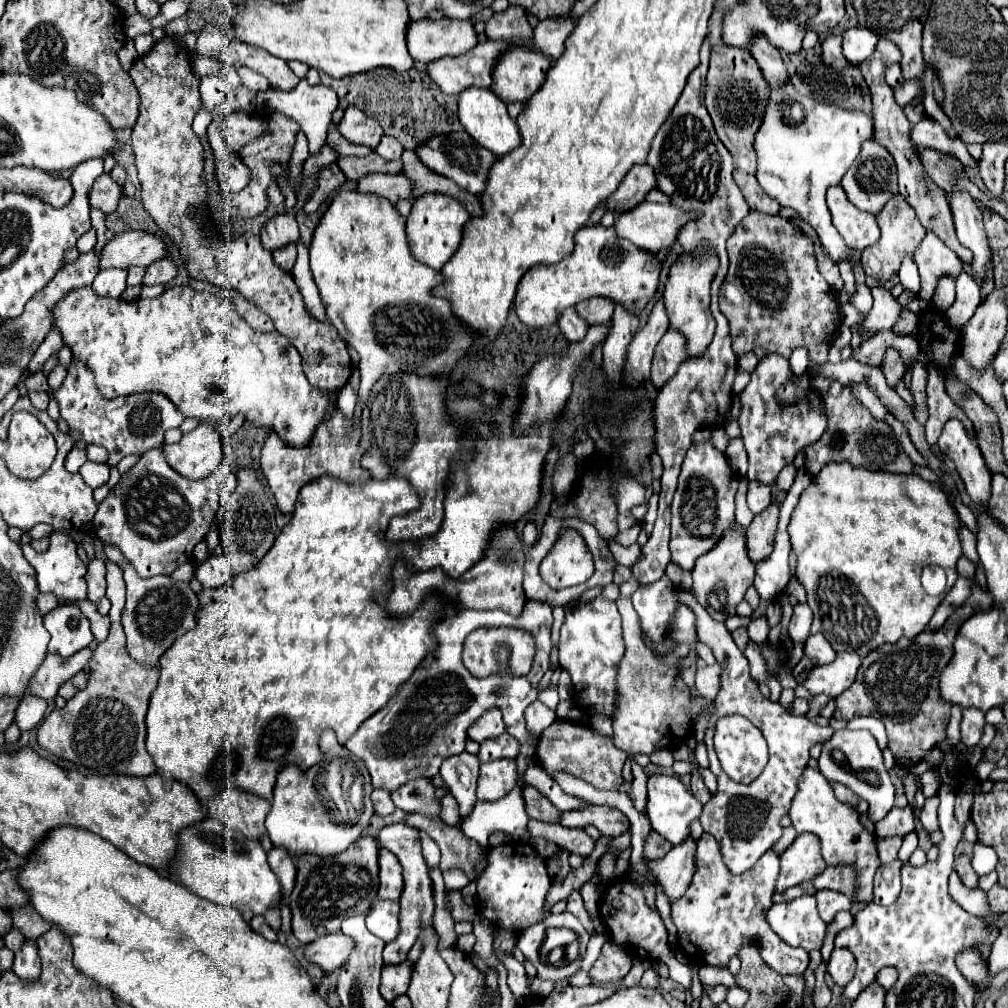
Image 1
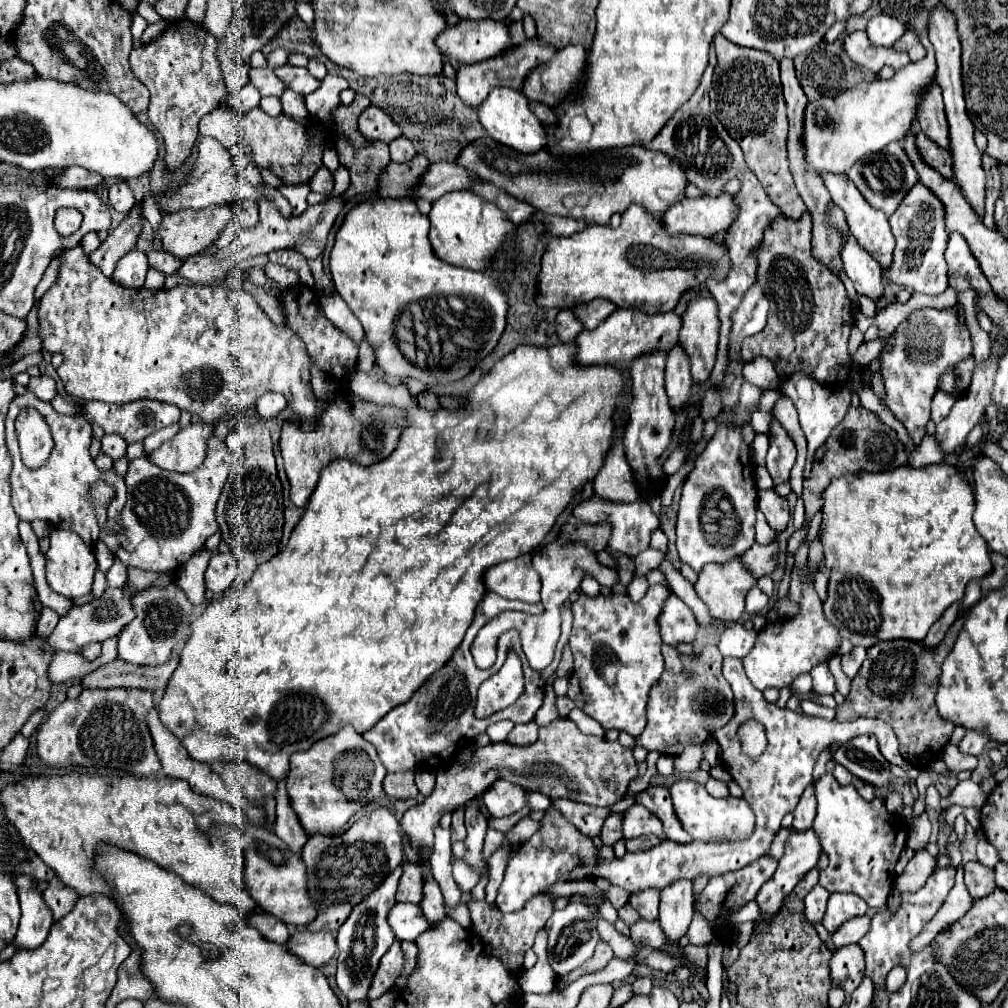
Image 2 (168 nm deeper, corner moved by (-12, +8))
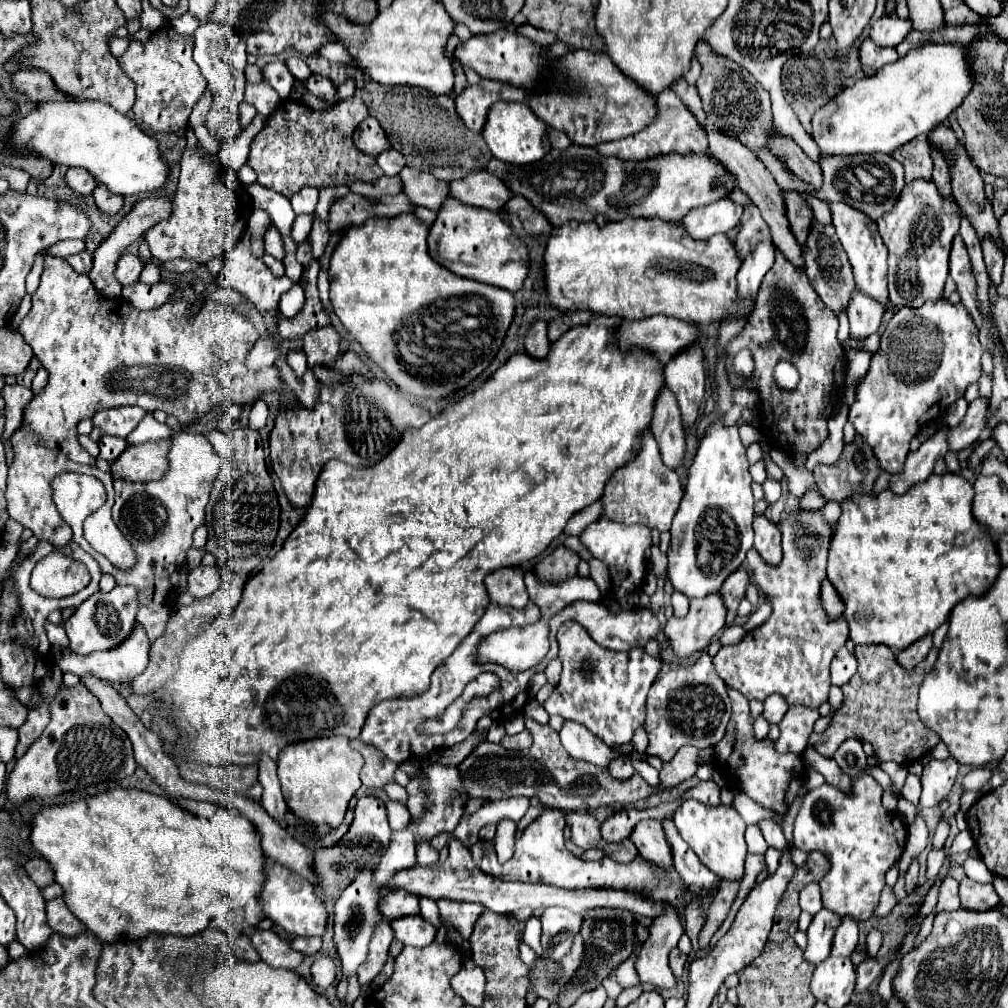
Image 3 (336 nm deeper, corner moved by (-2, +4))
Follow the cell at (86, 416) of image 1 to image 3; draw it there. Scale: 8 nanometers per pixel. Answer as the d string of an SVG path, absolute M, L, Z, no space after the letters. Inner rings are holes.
M112 407L112 409L102 409L94 415L94 425L102 429L106 435L116 435L116 437L126 437L132 433L138 425L138 421L144 417L146 411L140 407Z

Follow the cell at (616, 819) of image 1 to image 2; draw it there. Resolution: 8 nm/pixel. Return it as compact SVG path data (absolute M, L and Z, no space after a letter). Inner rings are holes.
M634 803L622 813L622 829L624 829L624 839L632 839L640 835L666 837L662 831L660 819L652 815L644 805L638 805L638 803Z

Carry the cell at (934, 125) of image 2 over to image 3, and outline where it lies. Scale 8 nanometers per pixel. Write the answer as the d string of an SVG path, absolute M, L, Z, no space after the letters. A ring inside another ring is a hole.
M938 125L932 133L930 133L930 143L936 145L938 149L942 149L950 161L950 177L952 177L952 195L956 199L956 203L960 205L962 209L962 215L970 221L970 225L974 227L976 235L980 241L984 241L986 237L990 237L992 241L998 241L998 249L1004 251L1004 245L1002 245L1002 239L998 237L998 219L994 217L992 213L992 203L986 199L984 195L984 181L982 181L982 175L978 171L978 167L970 161L970 157L966 157L966 149L958 143L954 131L950 127L944 127L944 125Z

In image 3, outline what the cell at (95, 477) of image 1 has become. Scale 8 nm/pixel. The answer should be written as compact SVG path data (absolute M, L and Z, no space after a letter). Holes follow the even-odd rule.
M50 253L44 255L40 287L32 295L32 309L22 319L18 331L50 377L44 391L26 405L20 429L26 433L36 433L42 447L54 451L60 449L60 453L66 453L74 463L94 465L94 459L78 445L76 425L86 417L90 419L96 411L138 405L150 413L162 409L168 415L176 415L180 425L190 425L224 401L246 405L258 399L264 391L284 387L274 365L258 373L246 369L246 355L258 339L256 327L248 317L212 301L204 301L194 317L188 317L188 311L190 305L184 299L166 303L154 311L138 311L120 297L110 301L94 289L86 275L76 273L66 259Z

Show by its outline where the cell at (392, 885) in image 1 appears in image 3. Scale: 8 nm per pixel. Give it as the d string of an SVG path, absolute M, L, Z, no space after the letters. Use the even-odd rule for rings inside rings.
M386 891L382 893L380 897L380 903L378 903L378 909L380 913L388 919L388 921L394 921L398 917L406 917L406 915L418 915L420 913L420 907L418 907L418 897L408 893L408 891Z

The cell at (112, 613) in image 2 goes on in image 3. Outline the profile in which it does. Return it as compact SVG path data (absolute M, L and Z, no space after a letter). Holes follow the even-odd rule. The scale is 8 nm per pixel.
M118 585L110 593L94 593L86 599L74 615L64 623L64 629L70 639L70 651L78 655L90 655L94 651L108 651L128 639L136 625L136 589L130 585Z

